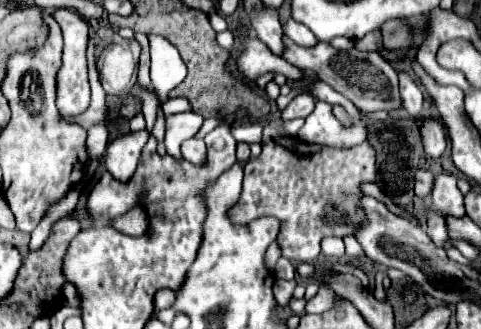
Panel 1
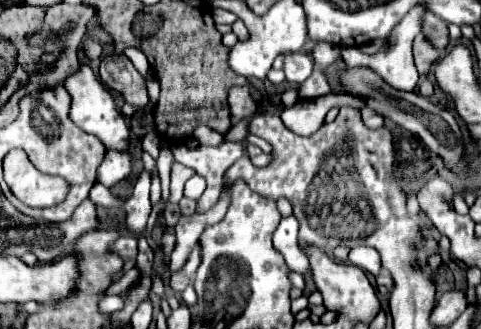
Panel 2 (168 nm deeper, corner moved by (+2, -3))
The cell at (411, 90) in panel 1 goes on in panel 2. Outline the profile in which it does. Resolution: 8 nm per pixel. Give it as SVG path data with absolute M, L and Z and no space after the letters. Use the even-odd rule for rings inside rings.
M422 7L412 9L412 11L394 27L394 31L392 31L390 37L388 37L386 47L380 49L376 55L366 55L366 53L358 51L356 47L342 47L341 56L346 67L370 67L370 69L374 69L384 81L388 81L392 87L398 87L398 89L404 89L404 91L414 91L414 89L416 89L416 83L418 83L418 71L416 71L416 67L414 67L414 61L412 61L412 39L420 33L420 19L422 19L422 15L424 15L424 9L422 9Z

